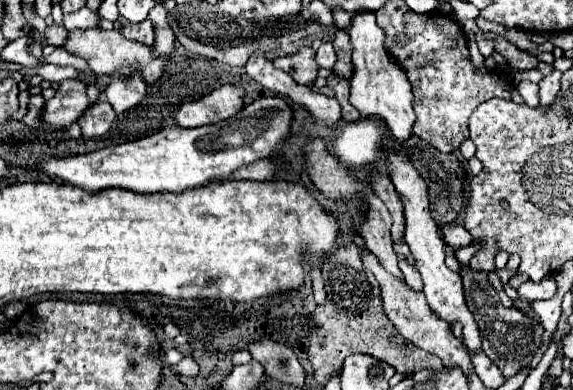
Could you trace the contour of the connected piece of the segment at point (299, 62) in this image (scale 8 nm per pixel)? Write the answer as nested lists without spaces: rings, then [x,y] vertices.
[[[302,46],[302,48],[298,48],[298,52],[294,52],[290,56],[274,58],[274,66],[288,72],[302,86],[312,86],[316,80],[316,72],[318,72],[312,46]]]

